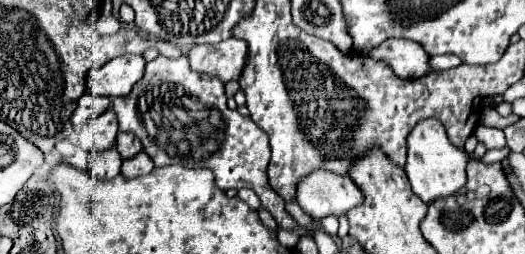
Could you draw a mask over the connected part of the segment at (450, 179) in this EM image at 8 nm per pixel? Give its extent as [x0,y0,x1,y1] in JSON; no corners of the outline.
[406,119,468,203]

